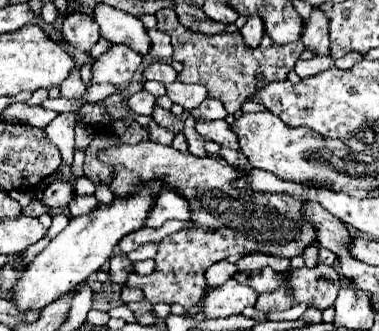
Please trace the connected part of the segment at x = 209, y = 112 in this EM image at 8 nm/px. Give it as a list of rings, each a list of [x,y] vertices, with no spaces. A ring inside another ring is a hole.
[[[206,98],[196,110],[192,110],[190,112],[198,122],[202,122],[202,118],[206,118],[206,122],[208,120],[222,120],[222,118],[226,118],[226,110],[224,110],[224,106],[222,106],[222,102],[218,102],[216,98]]]

